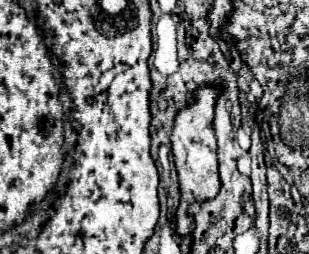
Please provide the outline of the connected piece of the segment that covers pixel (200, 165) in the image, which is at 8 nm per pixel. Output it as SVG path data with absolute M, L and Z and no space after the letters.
M206 84L206 86L198 86L192 92L192 104L188 104L186 108L182 108L176 114L174 120L174 128L170 134L170 146L172 146L172 154L174 154L174 164L176 164L176 172L178 172L178 180L180 180L180 206L178 206L178 228L176 232L180 236L186 236L192 228L192 216L188 214L188 206L198 202L203 203L210 198L216 198L216 194L220 192L220 174L218 174L218 160L216 160L216 134L214 134L214 106L218 96L222 94L222 86L216 84Z

